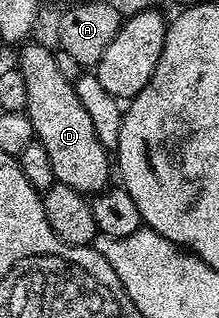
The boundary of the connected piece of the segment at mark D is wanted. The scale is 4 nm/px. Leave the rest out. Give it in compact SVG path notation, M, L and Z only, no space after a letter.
M27 43L18 50L19 62L17 68L20 75L25 79L25 91L27 92L27 107L25 114L32 123L34 136L49 151L49 164L53 167L53 175L58 184L65 187L73 187L73 191L84 195L98 195L108 188L107 181L113 177L113 161L109 158L109 150L103 146L101 139L97 139L97 131L93 131L93 123L81 107L81 99L77 99L77 91L74 84L61 75L61 67L57 67L57 59L52 50L47 50L43 45L31 45Z

